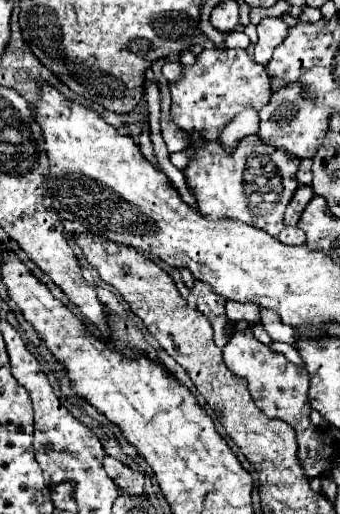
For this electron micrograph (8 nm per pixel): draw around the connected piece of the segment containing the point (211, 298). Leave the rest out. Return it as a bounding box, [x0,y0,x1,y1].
[191,281,229,347]

